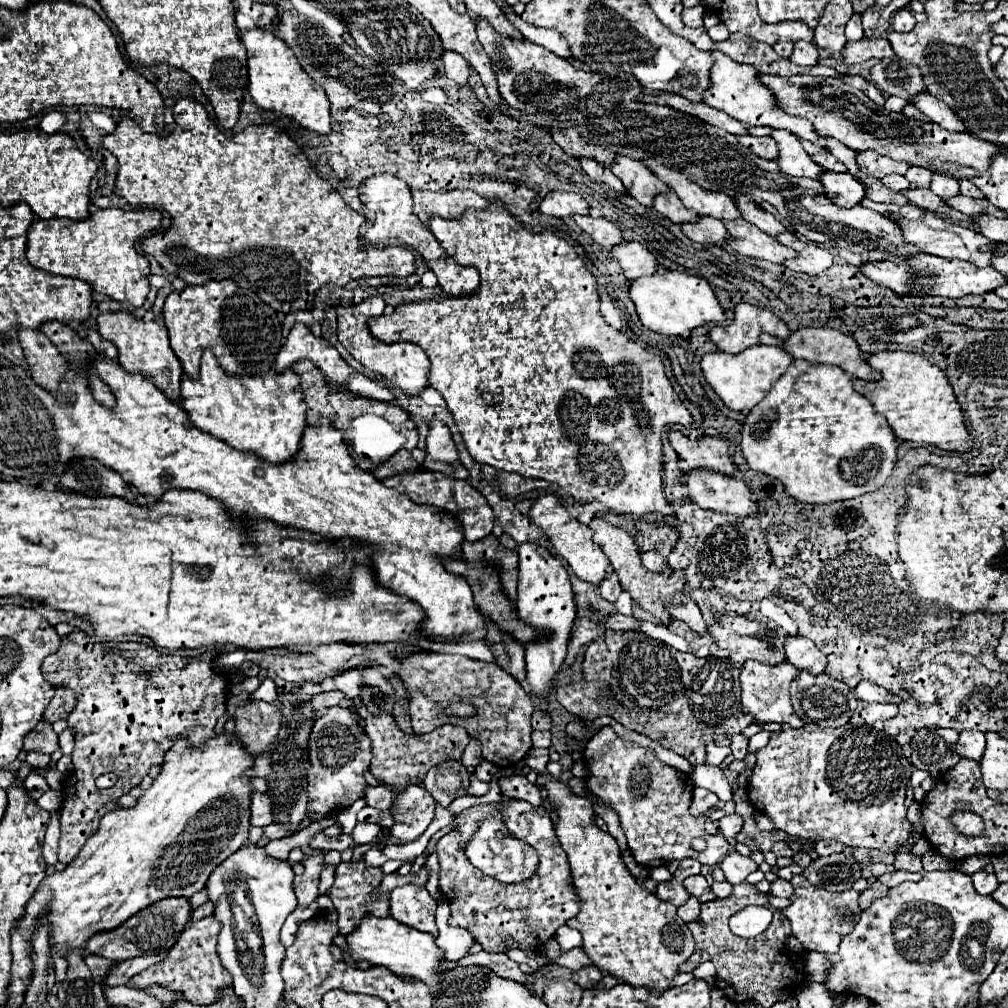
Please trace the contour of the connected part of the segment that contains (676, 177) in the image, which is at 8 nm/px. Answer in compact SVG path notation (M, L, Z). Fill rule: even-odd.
M644 161L644 165L662 179L668 187L676 191L680 201L686 205L686 209L698 213L698 215L710 215L714 219L738 219L740 211L734 205L734 201L724 193L712 193L706 189L700 189L694 181L688 181L680 171L670 169L668 165L660 161Z

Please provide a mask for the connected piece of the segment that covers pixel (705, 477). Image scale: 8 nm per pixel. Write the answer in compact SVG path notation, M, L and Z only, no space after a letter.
M692 469L680 475L680 481L688 487L688 497L702 509L716 513L734 513L748 517L756 513L756 503L748 485L738 477L724 477L710 469Z

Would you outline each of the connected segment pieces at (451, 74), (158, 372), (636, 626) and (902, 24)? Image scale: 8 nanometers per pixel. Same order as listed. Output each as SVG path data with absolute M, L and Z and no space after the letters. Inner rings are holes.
M442 51L440 61L444 65L444 73L446 73L448 79L456 81L458 85L464 85L468 81L470 65L466 63L464 57L460 57L458 53L452 53L452 51Z
M104 311L98 315L98 333L118 347L118 361L128 373L140 373L152 385L156 385L160 391L164 391L164 395L170 401L178 403L182 365L180 365L178 357L174 355L174 351L170 349L168 331L162 321L136 319L134 315L124 313L124 311L116 311L116 313Z
M610 615L604 623L612 631L640 631L640 621L634 619L632 615Z
M900 9L894 17L892 17L892 29L894 31L912 31L916 25L916 19L912 17L910 9Z

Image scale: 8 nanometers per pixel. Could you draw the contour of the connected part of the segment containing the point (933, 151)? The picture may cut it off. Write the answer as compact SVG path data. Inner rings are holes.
M760 75L760 81L774 91L778 103L786 113L810 119L822 137L834 137L854 151L876 151L890 159L902 159L910 165L922 167L930 167L936 159L956 161L978 171L990 167L992 155L1006 151L1000 145L992 145L990 141L972 137L968 133L950 133L936 123L922 123L916 119L908 119L902 113L888 111L870 101L862 91L854 89L852 85L846 85L840 79L810 75Z

